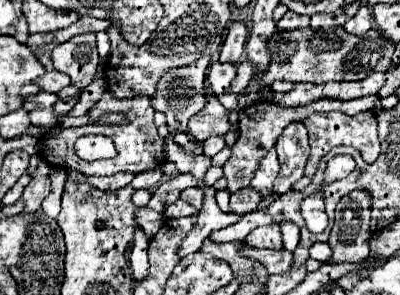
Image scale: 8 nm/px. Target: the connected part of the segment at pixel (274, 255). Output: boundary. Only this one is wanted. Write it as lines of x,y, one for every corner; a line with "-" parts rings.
246,250
246,254
250,254
250,258
258,258
258,262
262,262
270,274
284,274
290,272
294,266
294,256
288,250

